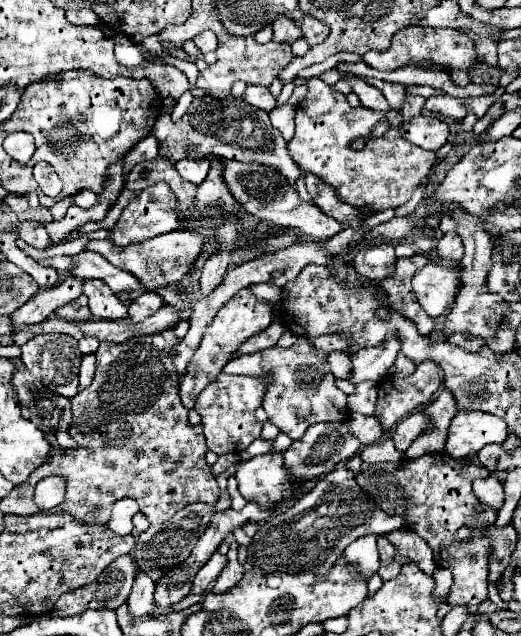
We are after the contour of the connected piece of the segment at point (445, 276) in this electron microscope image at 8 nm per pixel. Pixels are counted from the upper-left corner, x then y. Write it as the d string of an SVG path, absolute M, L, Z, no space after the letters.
M425 265L413 277L413 291L429 317L439 317L455 305L461 289L461 267Z

